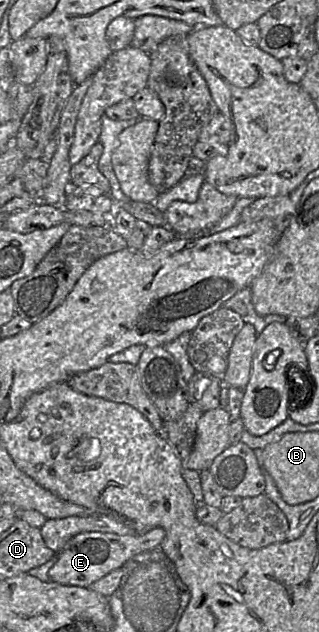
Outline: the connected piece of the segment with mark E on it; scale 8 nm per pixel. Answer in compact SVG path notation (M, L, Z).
M150 528L132 535L97 531L79 533L57 555L57 561L49 570L49 577L63 585L89 587L111 571L123 567L135 555L158 548L165 535L163 528Z

